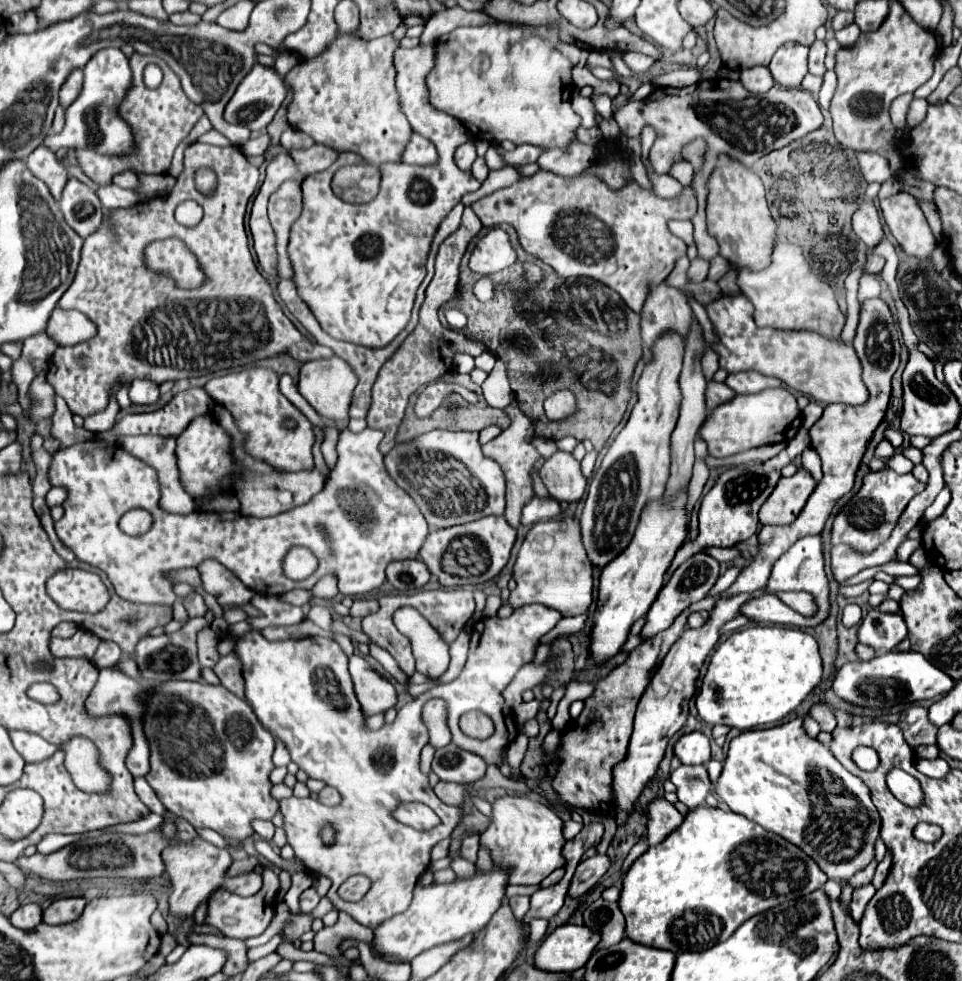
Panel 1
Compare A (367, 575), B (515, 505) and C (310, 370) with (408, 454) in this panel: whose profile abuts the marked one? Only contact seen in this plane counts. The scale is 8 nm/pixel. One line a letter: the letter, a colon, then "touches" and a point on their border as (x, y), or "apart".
A: touches (407, 493)
B: touches (503, 475)
C: apart

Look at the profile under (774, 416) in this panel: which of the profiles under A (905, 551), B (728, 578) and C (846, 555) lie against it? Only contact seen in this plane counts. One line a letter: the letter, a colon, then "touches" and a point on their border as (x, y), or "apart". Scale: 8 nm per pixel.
A: apart
B: apart
C: apart

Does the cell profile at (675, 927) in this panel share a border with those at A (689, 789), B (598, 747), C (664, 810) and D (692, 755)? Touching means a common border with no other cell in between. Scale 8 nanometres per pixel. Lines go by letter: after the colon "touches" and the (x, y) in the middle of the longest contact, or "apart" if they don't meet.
A: touches (697, 807)
B: apart
C: touches (669, 834)
D: apart

